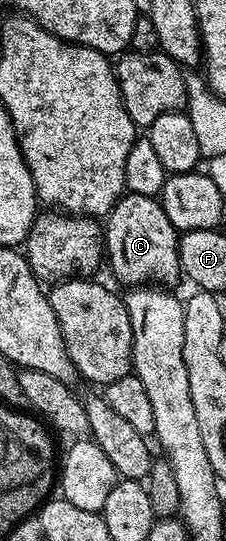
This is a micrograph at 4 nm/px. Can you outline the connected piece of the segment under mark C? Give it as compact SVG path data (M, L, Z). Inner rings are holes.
M124 193L113 205L113 211L103 222L103 250L107 255L107 266L125 285L125 288L160 284L169 288L176 278L182 277L179 256L179 232L167 220L157 198Z

